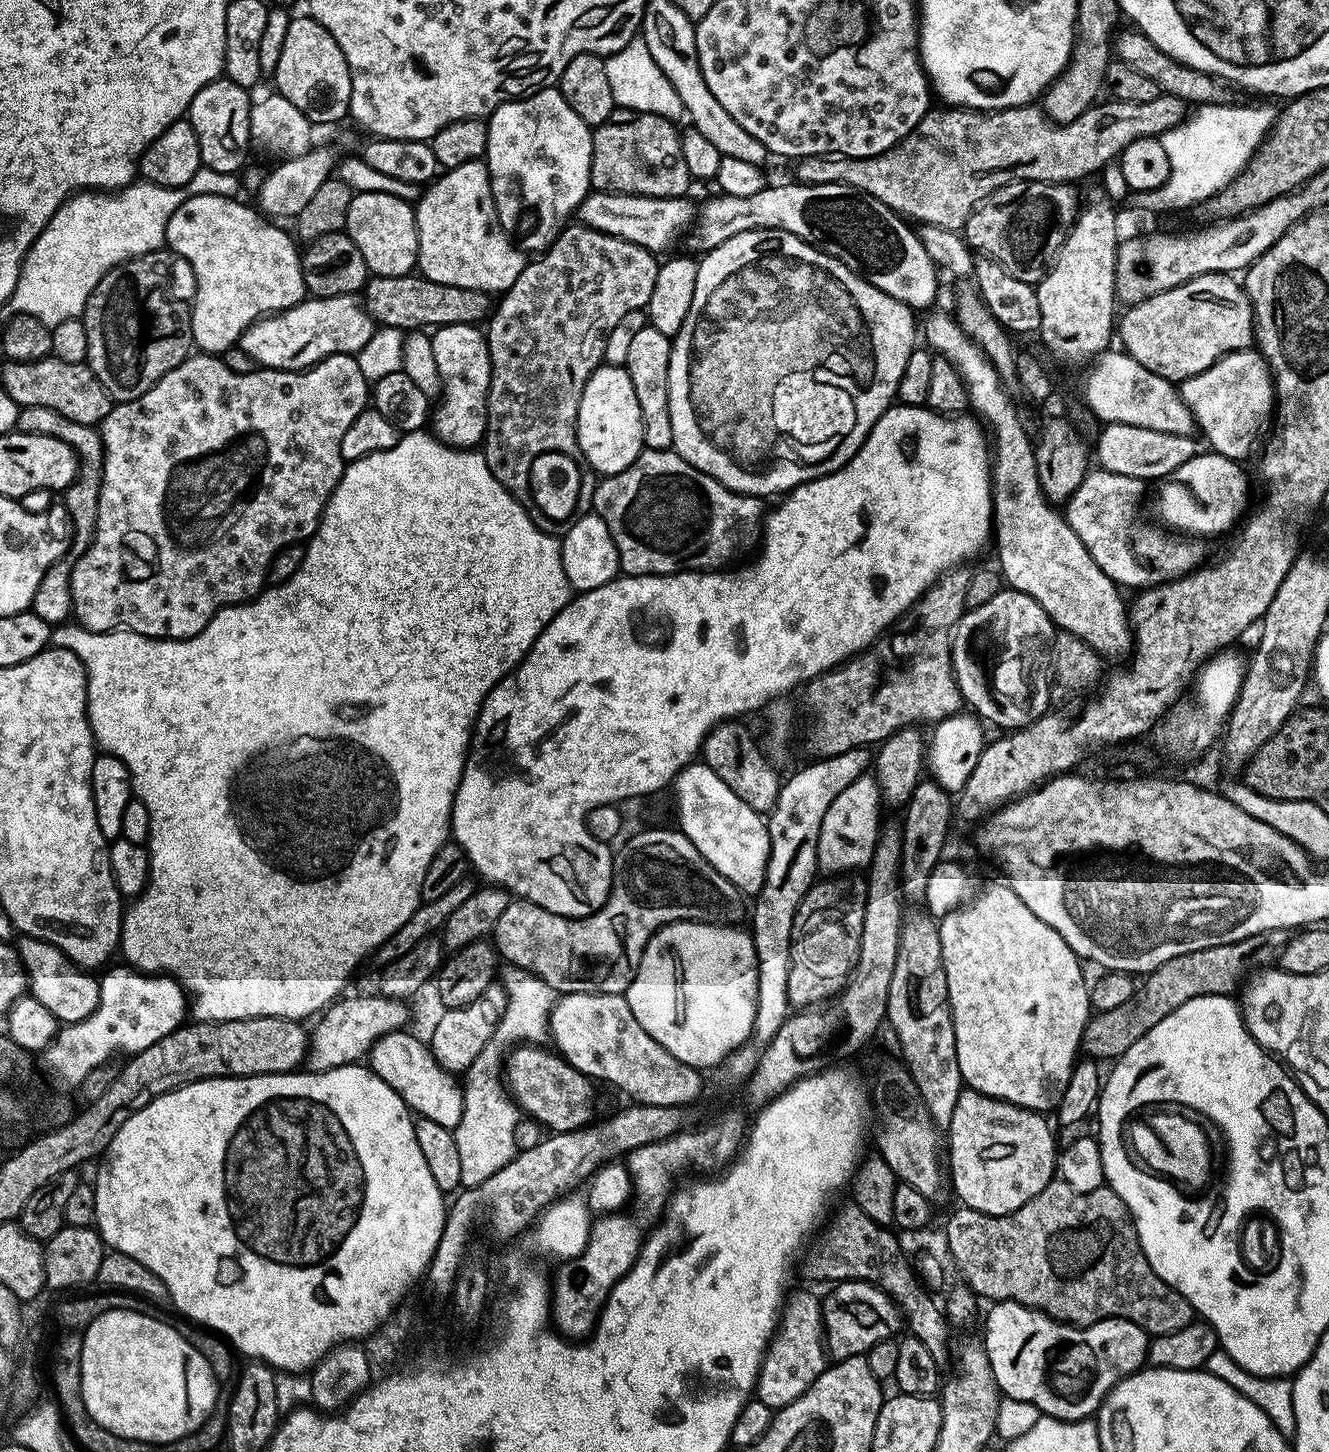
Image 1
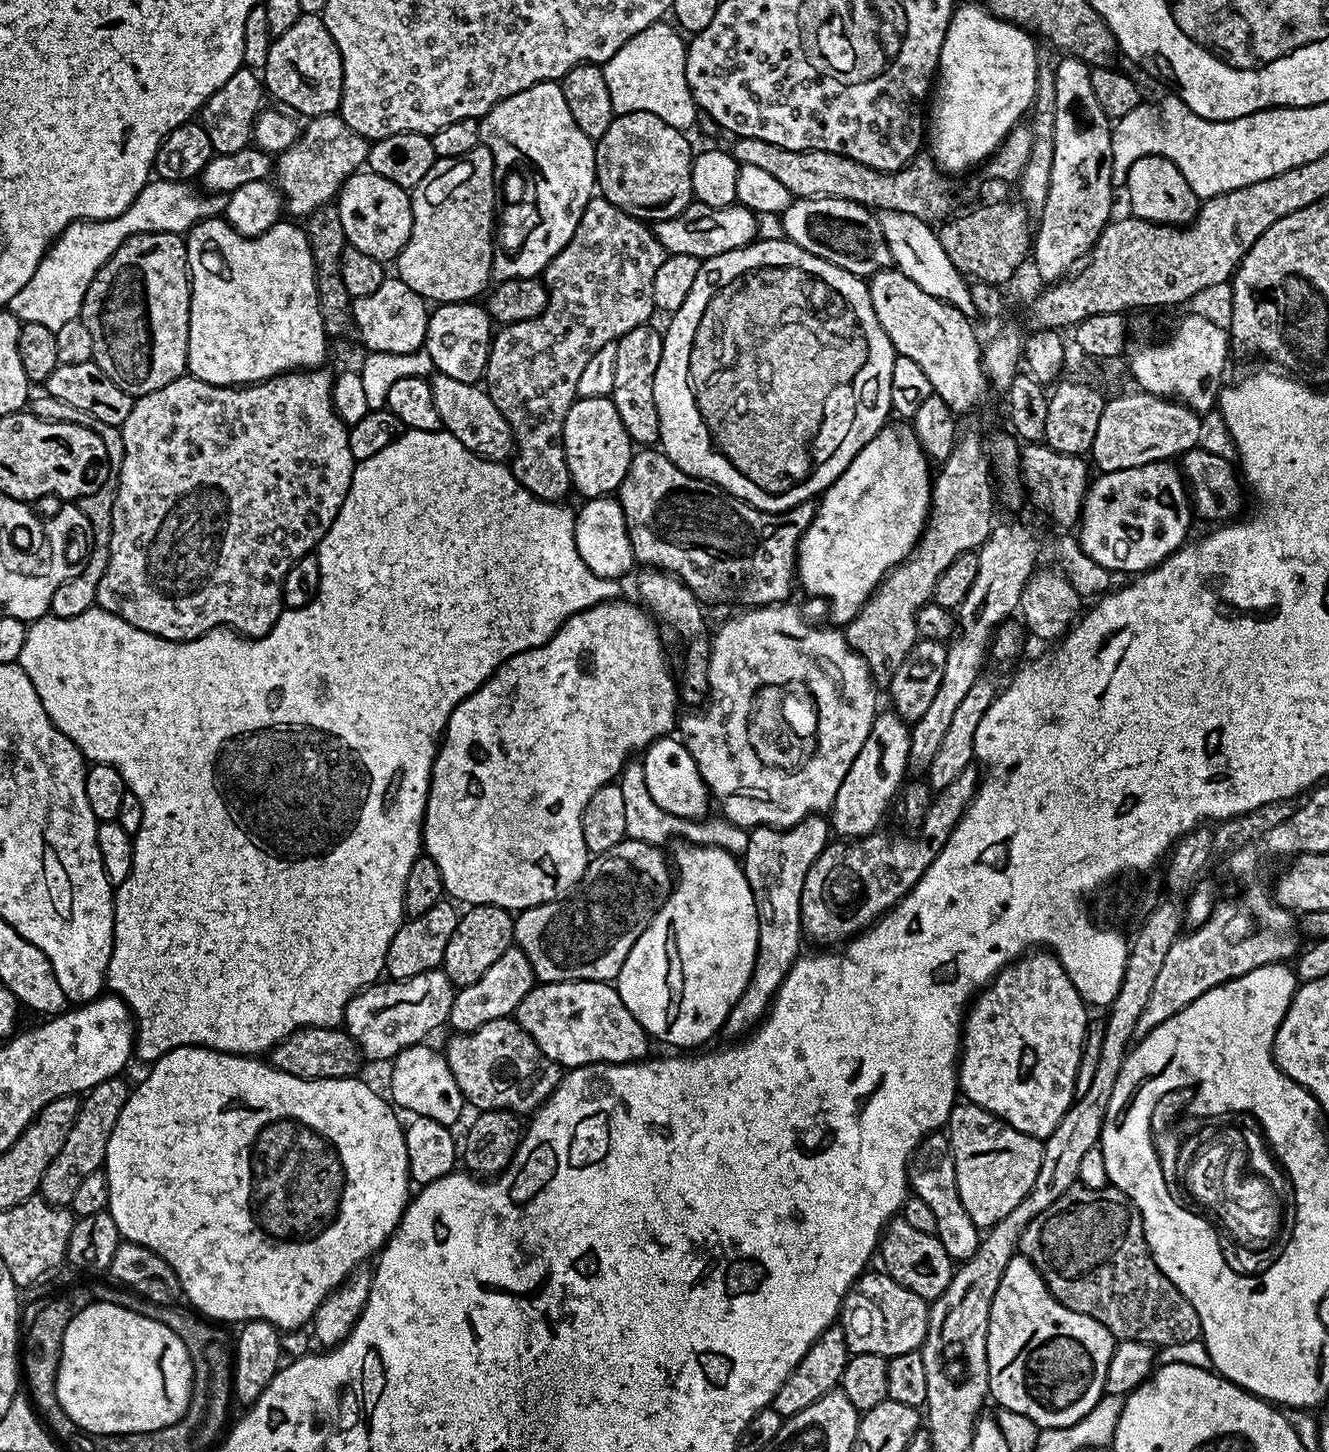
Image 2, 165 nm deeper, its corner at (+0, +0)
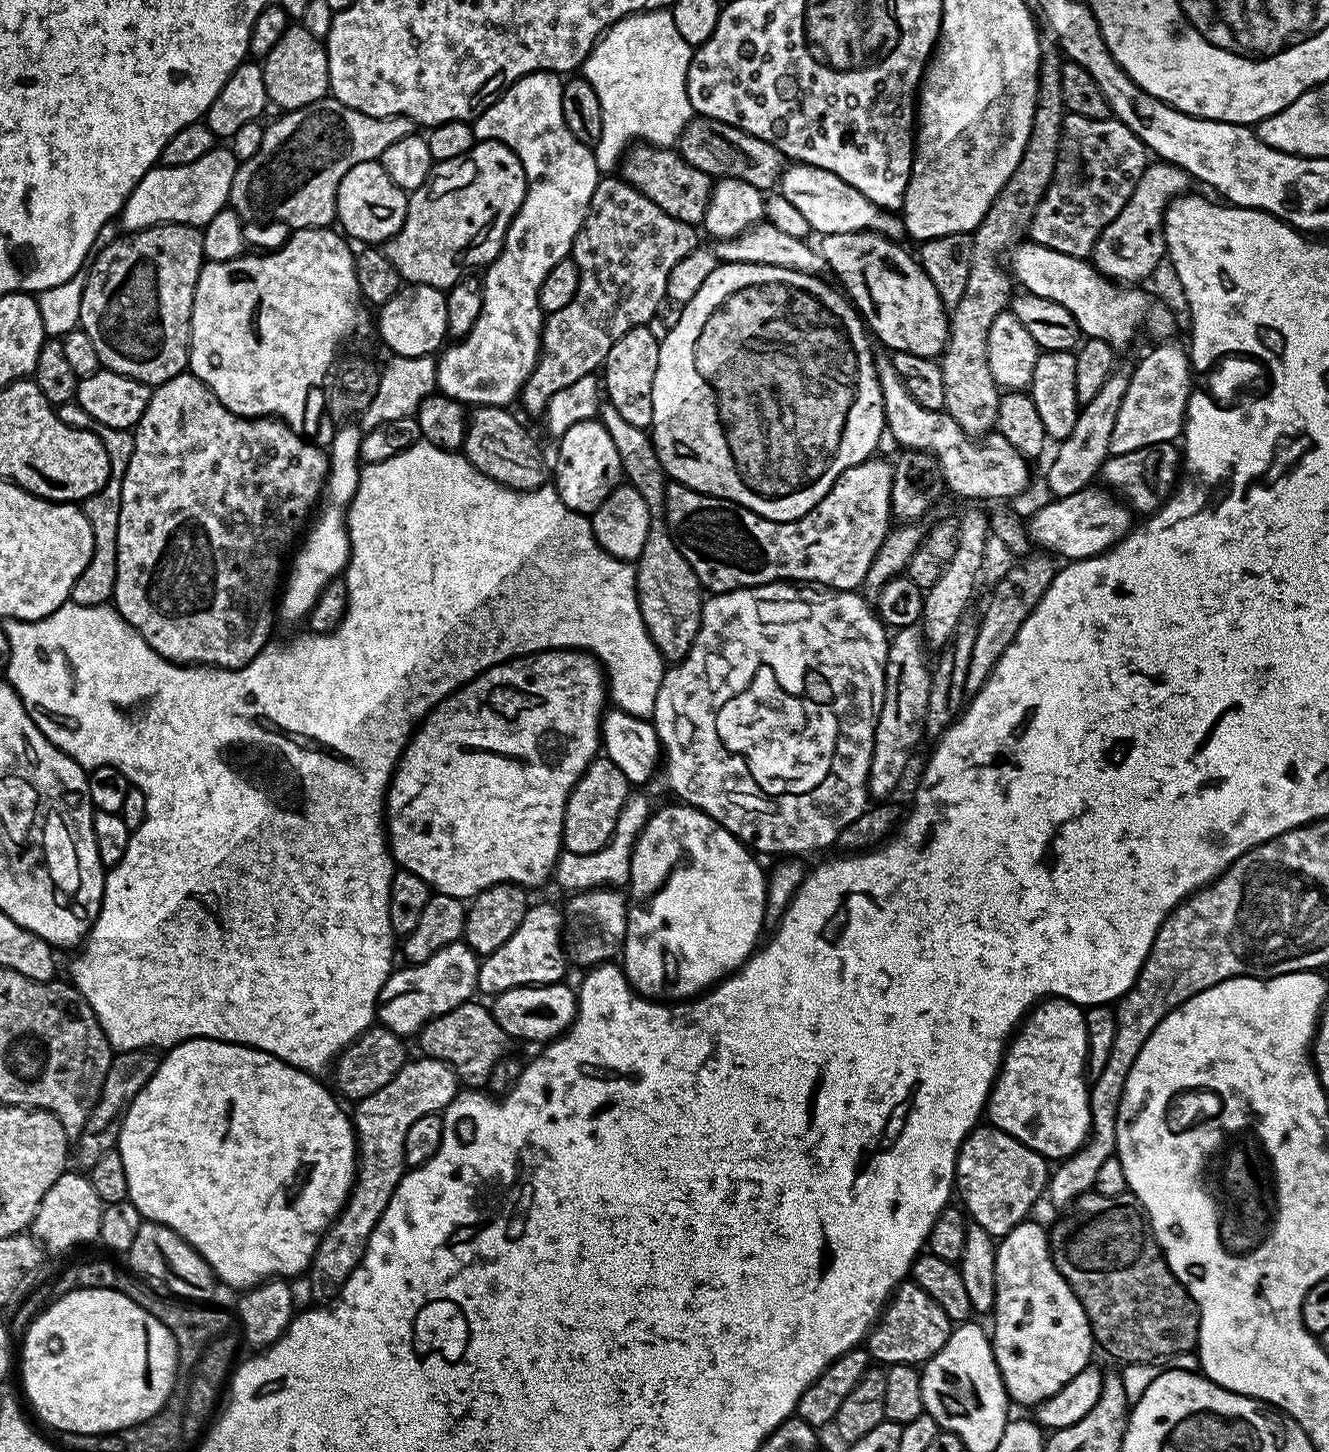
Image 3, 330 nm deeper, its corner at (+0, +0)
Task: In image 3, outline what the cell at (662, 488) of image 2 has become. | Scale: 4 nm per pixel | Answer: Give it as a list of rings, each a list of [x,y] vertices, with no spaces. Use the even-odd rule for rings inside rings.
[[[869,458],[846,469],[822,498],[822,502],[818,502],[814,510],[797,520],[767,520],[749,508],[743,508],[741,504],[717,496],[707,496],[684,484],[672,482],[667,485],[664,494],[664,521],[678,550],[682,550],[682,558],[690,562],[694,574],[709,593],[792,582],[788,580],[825,584],[828,587],[825,589],[837,592],[855,592],[863,585],[866,574],[870,572],[870,562],[874,562],[874,554],[878,554],[894,520],[890,502],[894,468],[889,461],[887,464],[884,460],[876,459]]]

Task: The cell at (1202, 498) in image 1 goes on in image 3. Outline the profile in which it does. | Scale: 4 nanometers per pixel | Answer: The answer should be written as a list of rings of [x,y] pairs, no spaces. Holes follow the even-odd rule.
[[[1089,486],[1078,494],[1052,498],[1049,501],[1032,517],[1027,517],[1028,539],[1033,545],[1057,557],[1065,556],[1063,559],[1068,562],[1085,560],[1107,552],[1116,547],[1117,542],[1134,527],[1134,516],[1128,505],[1100,486]]]

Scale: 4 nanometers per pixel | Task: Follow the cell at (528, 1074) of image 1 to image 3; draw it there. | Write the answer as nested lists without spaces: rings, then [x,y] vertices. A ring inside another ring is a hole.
[[[469,1002],[454,1006],[454,1010],[450,1010],[446,1014],[442,1014],[438,1018],[434,1018],[430,1022],[426,1022],[426,1026],[420,1029],[418,1033],[418,1041],[420,1040],[420,1048],[425,1057],[430,1060],[441,1060],[446,1062],[456,1072],[457,1080],[468,1086],[484,1086],[488,1083],[488,1076],[494,1069],[495,1062],[509,1051],[510,1037],[504,1033],[502,1026],[498,1026],[498,1022],[494,1022],[491,1011],[487,1007],[484,1008],[477,1002]]]

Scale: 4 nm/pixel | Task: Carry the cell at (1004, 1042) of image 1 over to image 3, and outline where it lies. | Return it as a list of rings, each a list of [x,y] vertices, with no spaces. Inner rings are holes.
[[[1060,1000],[1058,1006],[1060,1017],[1048,1017],[1046,1013],[1037,1011],[1031,1017],[1032,1024],[1025,1023],[1022,1030],[1013,1035],[986,1105],[987,1119],[992,1119],[989,1120],[991,1127],[1001,1128],[1049,1162],[1059,1162],[1072,1156],[1085,1144],[1092,1130],[1088,1101],[1090,1084],[1085,1076],[1088,1063],[1085,1009],[1081,1005],[1071,1004],[1068,1000]]]

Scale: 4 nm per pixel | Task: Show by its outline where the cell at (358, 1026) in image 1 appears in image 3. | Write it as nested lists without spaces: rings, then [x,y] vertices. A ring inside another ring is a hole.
[[[463,942],[442,946],[434,958],[424,964],[397,967],[376,999],[376,1020],[394,1034],[405,1038],[415,1037],[420,1029],[434,1018],[454,1010],[454,1006],[469,1003],[472,992],[477,991],[480,960],[472,947]]]

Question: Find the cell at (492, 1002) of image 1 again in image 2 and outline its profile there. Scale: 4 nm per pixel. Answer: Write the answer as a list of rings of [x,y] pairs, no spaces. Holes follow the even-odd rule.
[[[515,946],[508,948],[478,982],[459,989],[450,1006],[447,1027],[456,1034],[467,1034],[486,1026],[486,1022],[494,1022],[498,1018],[509,1018],[515,1013],[517,1006],[526,998],[526,994],[537,983],[534,970],[530,966],[530,958],[522,954],[522,950]]]

